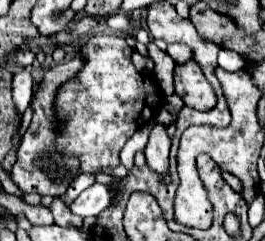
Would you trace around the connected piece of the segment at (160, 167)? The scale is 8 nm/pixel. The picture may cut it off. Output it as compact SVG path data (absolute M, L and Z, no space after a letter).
M155 124L149 134L149 142L145 146L145 158L149 168L157 170L165 182L169 182L169 176L165 174L165 170L169 168L169 146L171 138L167 134L167 128L163 124Z

